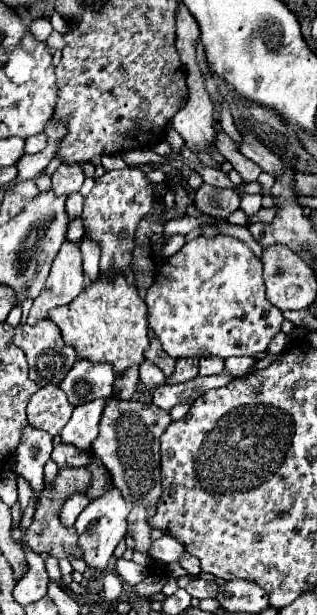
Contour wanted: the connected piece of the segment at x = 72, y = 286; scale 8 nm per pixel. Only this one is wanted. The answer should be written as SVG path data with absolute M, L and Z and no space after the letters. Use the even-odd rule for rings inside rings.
M65 242L53 260L43 292L35 298L27 322L33 326L39 320L49 318L49 310L69 304L85 288L81 270L81 252L73 242Z

